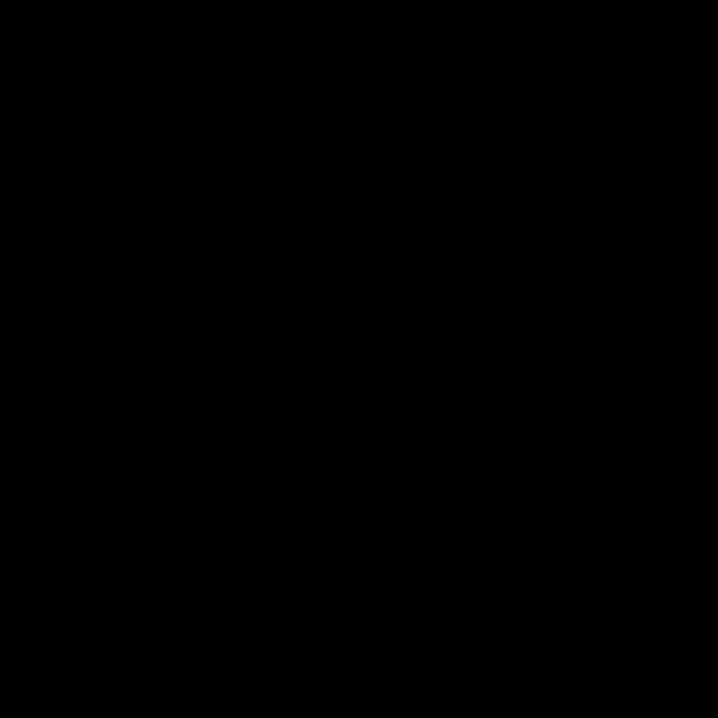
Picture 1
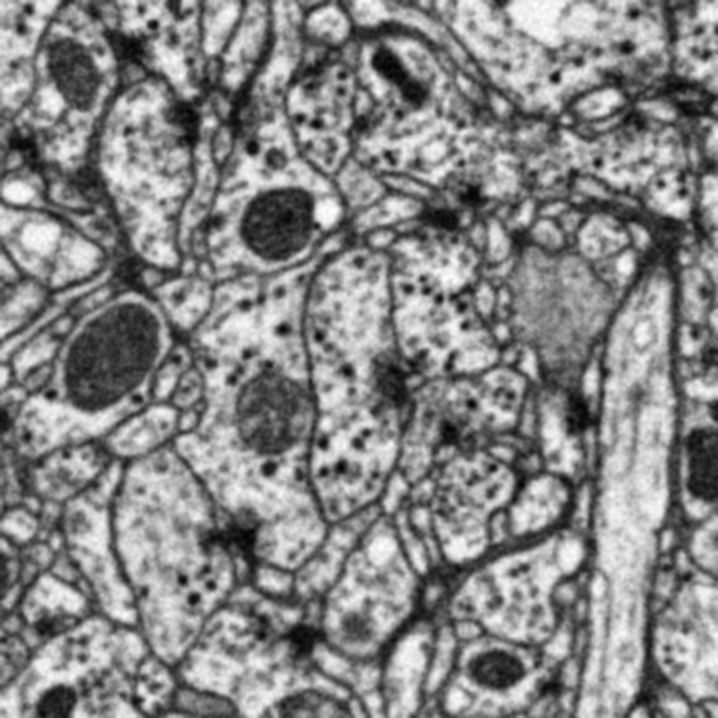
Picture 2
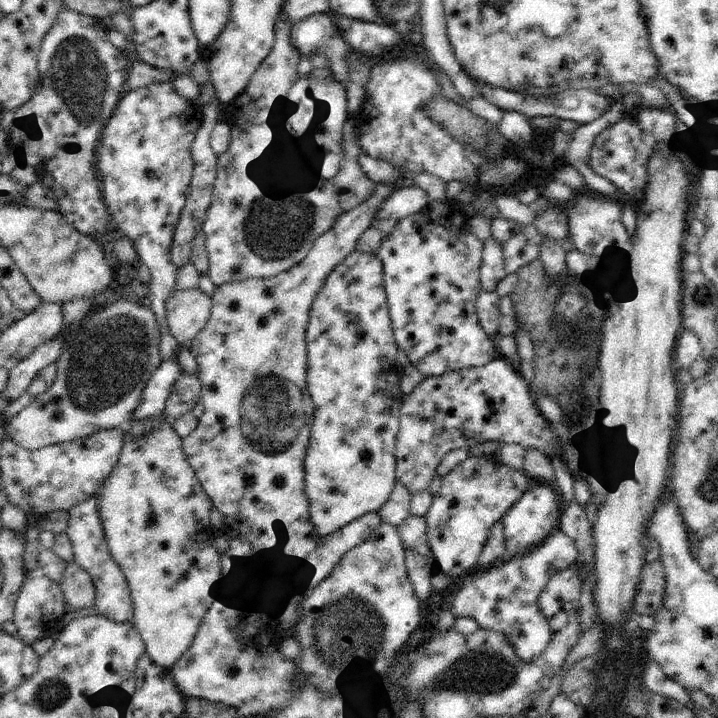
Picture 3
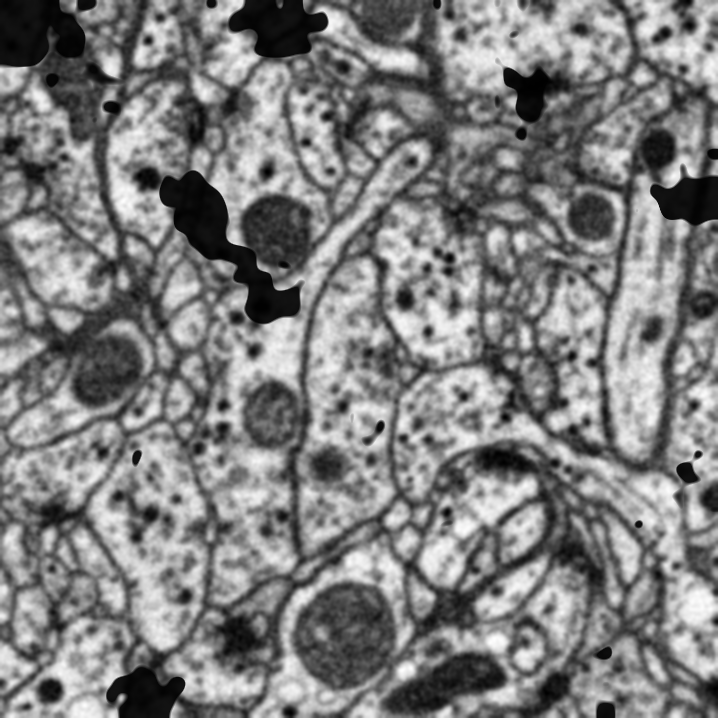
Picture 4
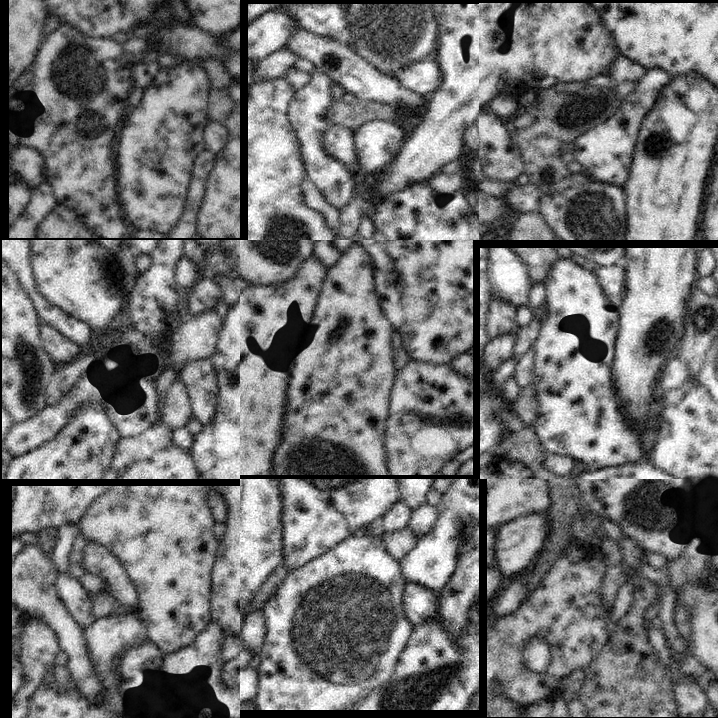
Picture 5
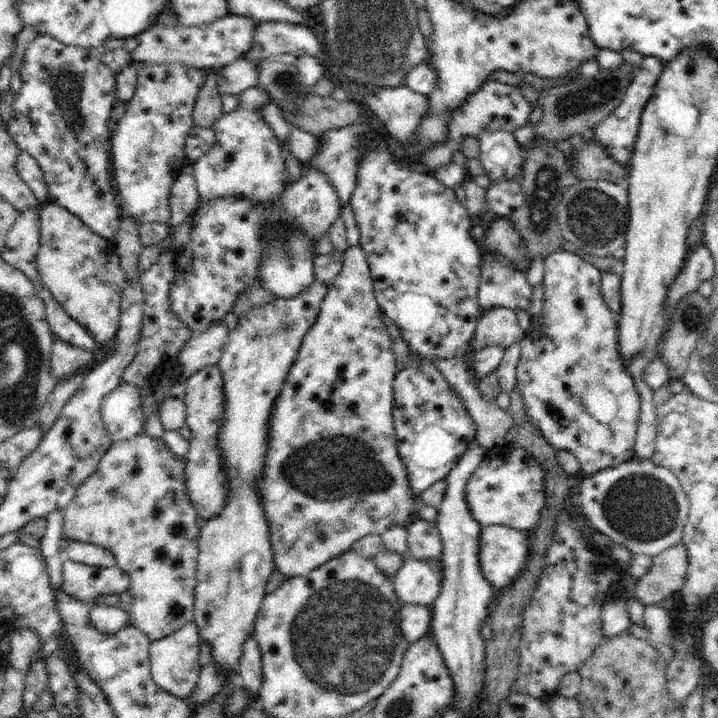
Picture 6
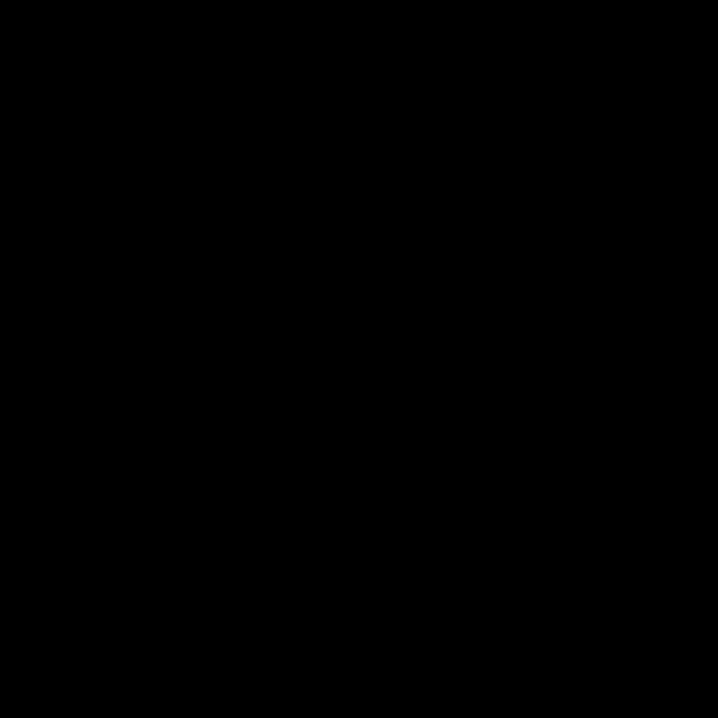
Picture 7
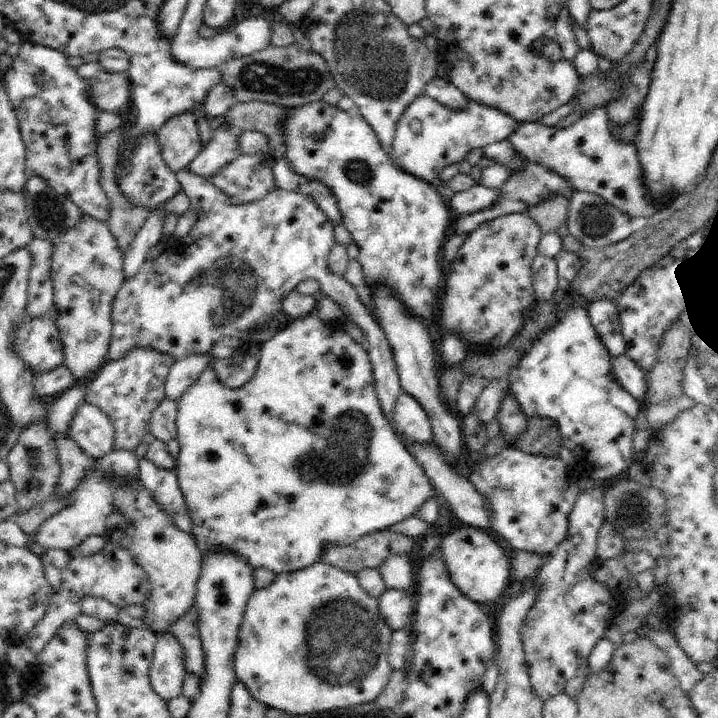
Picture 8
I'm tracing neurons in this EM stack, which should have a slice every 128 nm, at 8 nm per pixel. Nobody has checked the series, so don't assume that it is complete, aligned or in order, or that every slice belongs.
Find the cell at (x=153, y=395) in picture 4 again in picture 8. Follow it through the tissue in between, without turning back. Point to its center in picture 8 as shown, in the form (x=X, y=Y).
(x=90, y=428)

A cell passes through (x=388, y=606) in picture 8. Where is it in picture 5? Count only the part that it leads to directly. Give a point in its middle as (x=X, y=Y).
(x=494, y=493)

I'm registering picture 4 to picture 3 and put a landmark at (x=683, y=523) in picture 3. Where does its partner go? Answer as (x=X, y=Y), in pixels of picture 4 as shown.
(x=683, y=523)

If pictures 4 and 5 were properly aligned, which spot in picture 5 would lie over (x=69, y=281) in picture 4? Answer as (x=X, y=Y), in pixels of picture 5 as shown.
(x=71, y=281)

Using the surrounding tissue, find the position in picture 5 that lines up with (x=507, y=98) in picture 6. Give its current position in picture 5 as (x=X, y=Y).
(x=507, y=101)

